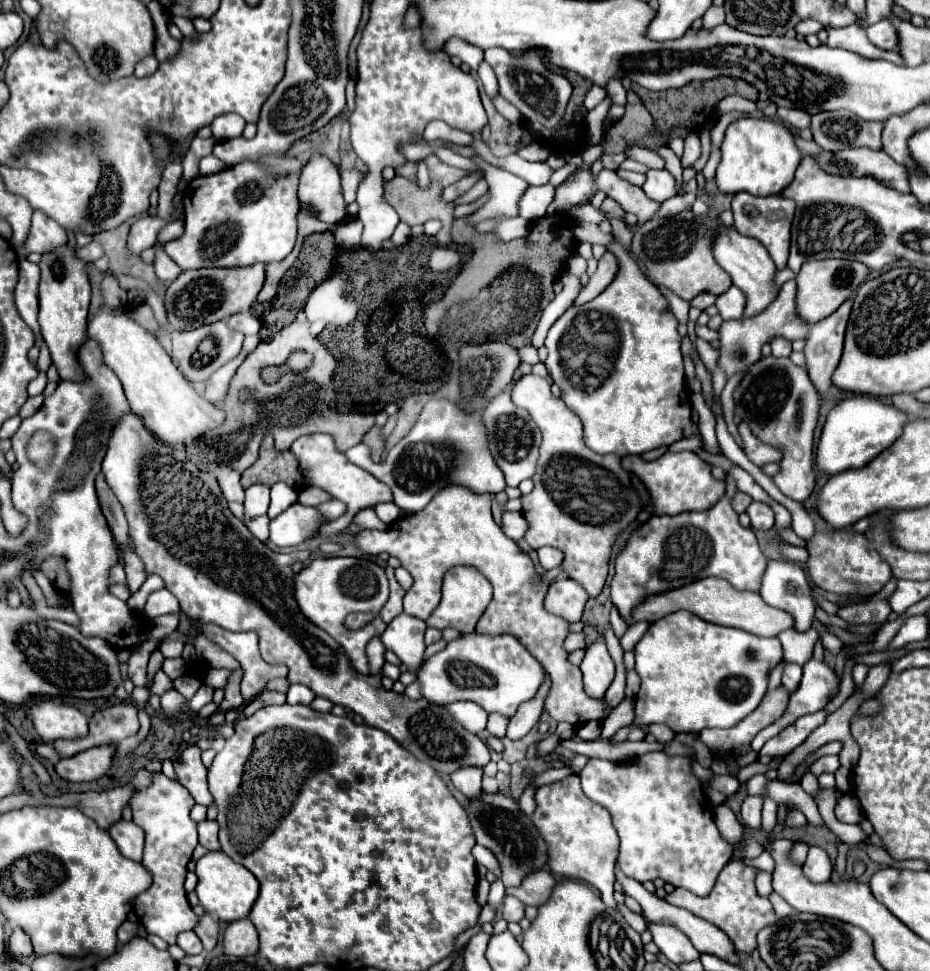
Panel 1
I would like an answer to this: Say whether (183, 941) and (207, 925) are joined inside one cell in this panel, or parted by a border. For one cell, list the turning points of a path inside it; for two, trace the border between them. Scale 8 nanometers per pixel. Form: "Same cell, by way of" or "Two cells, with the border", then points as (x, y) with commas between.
Two cells, with the border (193, 931), (196, 933), (196, 936), (198, 936), (198, 938), (200, 939), (200, 942), (203, 944), (204, 952)

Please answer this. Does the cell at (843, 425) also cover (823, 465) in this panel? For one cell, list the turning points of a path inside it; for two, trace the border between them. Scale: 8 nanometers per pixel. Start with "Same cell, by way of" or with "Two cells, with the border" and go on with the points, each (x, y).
Same cell, by way of (829, 445)

